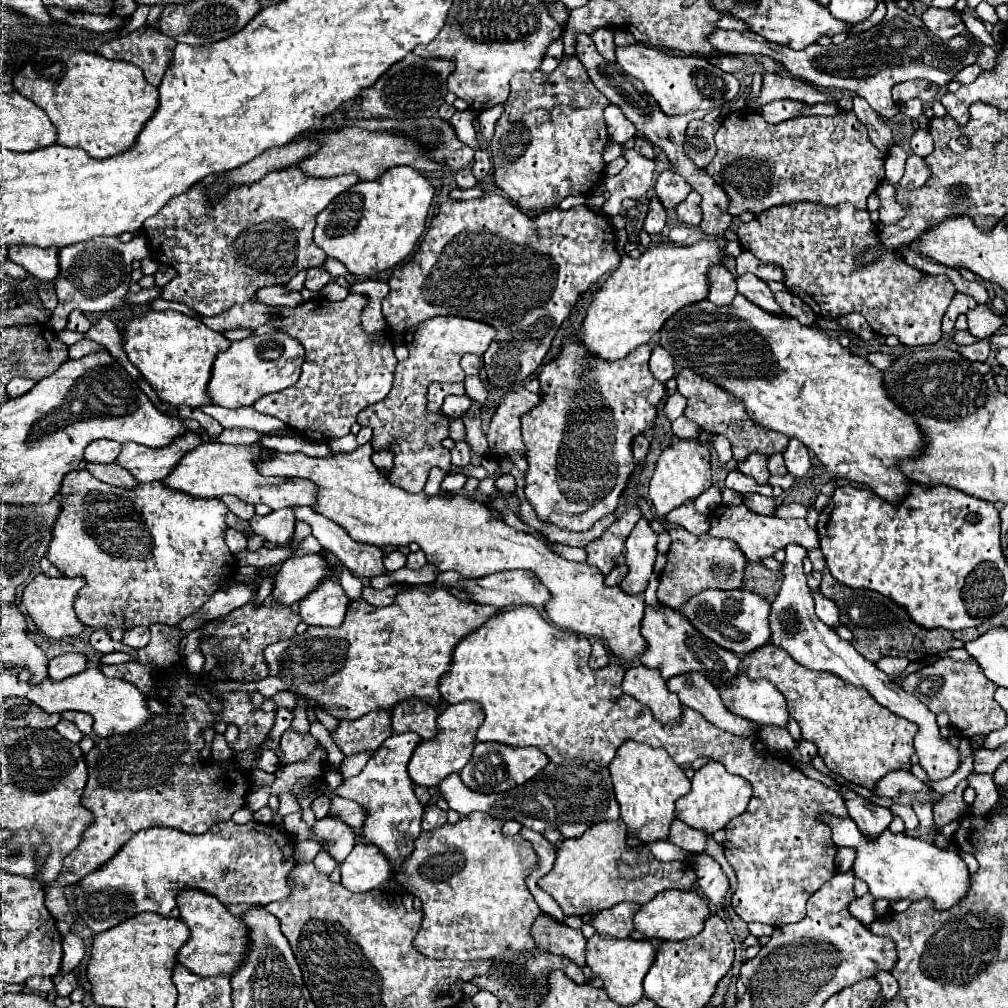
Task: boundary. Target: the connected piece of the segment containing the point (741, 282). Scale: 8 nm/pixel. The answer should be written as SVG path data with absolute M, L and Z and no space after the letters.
M743 275L741 279L735 279L735 281L737 281L739 295L747 297L751 303L755 303L757 307L761 307L771 315L785 315L785 311L777 305L773 291L767 287L765 281L753 279L753 275Z

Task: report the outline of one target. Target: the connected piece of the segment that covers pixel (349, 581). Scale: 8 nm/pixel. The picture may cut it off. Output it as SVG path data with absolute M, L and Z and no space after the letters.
M343 569L341 575L339 575L339 583L341 583L343 591L347 593L347 597L349 597L351 601L355 601L355 599L359 597L363 583L361 583L361 579L357 579L351 571L345 571L345 569Z

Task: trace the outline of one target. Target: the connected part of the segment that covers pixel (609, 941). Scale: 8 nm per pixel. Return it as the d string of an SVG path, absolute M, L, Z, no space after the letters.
M595 933L587 941L587 965L597 977L603 979L603 989L619 1005L633 1005L643 997L643 979L655 961L655 953L655 947L647 939L613 939L609 935Z

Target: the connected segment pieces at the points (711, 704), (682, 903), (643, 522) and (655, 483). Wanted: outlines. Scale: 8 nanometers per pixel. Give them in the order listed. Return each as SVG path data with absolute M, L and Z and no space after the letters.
M689 671L685 675L677 675L675 679L667 681L667 685L671 691L679 695L683 705L699 711L707 721L711 721L719 729L725 729L741 737L759 735L757 723L745 721L743 717L737 717L725 709L717 689L709 679L705 679L705 675L699 675L697 671Z
M665 891L657 895L651 903L643 905L635 915L635 929L639 929L647 939L659 941L683 941L701 933L711 909L707 901L697 891Z
M641 517L627 537L627 565L629 575L621 581L625 593L643 593L649 577L653 573L653 563L657 557L657 533L649 527L649 521Z
M677 441L669 447L663 449L663 453L659 455L655 473L651 477L651 485L649 485L649 497L655 505L655 513L659 517L665 517L669 511L681 507L687 501L697 499L703 491L707 491L711 487L711 453L707 449L707 445L699 443L699 441Z

